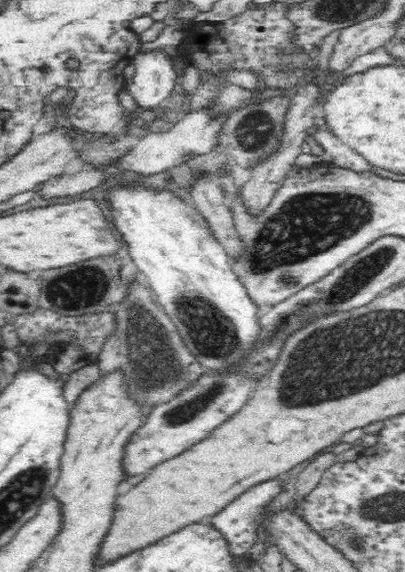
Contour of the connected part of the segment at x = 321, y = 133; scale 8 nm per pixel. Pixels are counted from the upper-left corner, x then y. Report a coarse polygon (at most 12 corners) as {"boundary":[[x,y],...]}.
{"boundary":[[327,128],[314,138],[324,152],[324,164],[371,173],[373,167]]}

